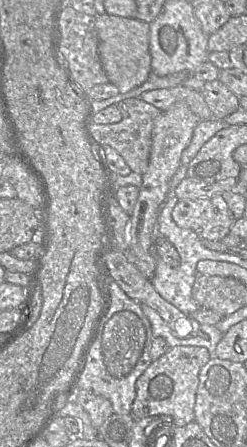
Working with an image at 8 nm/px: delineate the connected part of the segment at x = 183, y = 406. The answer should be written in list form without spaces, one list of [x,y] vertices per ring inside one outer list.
[[[175,346],[149,367],[136,381],[136,397],[131,414],[136,419],[149,416],[169,415],[178,427],[195,421],[196,393],[199,386],[199,373],[212,358],[205,347]]]

